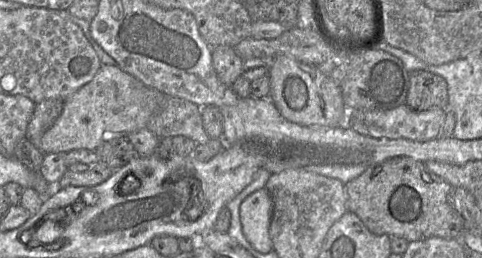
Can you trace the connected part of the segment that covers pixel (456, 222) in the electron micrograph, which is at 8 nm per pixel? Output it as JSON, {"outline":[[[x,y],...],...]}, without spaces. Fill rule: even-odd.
{"outline":[[[406,156],[393,157],[368,166],[359,177],[344,185],[348,210],[355,213],[373,234],[397,236],[413,242],[430,237],[459,239],[465,229],[465,220],[451,201],[454,187],[430,171],[424,162]]]}

